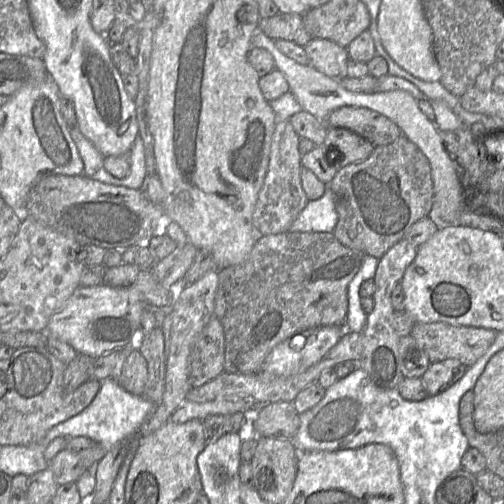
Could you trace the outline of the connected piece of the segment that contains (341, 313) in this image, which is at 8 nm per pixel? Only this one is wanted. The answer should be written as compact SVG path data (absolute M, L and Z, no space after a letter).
M282 232L262 236L253 246L248 258L241 264L218 270L218 288L215 297L214 315L221 321L225 333L225 372L255 374L263 370L265 360L272 349L284 340L313 328L324 325L343 325L348 311L347 288L361 268L364 253L344 246L332 232Z

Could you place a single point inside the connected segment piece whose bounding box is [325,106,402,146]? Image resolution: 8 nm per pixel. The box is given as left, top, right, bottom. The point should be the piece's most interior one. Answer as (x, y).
(378, 129)

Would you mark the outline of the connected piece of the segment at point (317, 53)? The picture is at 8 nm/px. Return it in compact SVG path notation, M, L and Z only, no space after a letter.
M312 38L305 46L309 65L332 78L344 76L349 55L347 48L322 38Z

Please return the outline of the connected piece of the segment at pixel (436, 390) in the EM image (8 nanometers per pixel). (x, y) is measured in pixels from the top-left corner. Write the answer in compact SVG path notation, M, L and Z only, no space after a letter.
M445 359L430 363L421 379L429 395L437 395L455 384L467 368L457 359Z

